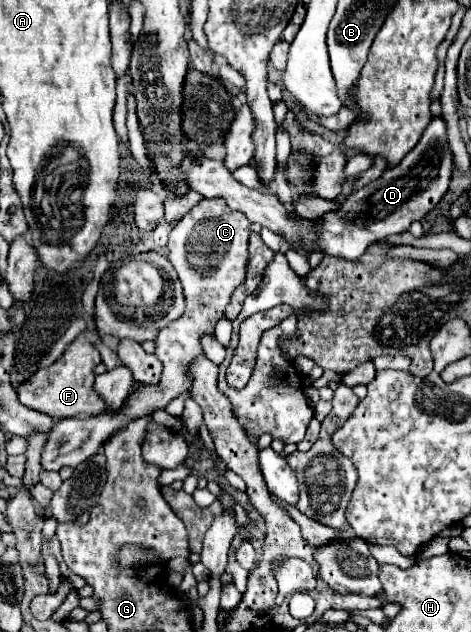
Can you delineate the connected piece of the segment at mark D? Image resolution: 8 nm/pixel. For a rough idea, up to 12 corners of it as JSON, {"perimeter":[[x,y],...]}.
{"perimeter":[[444,118],[398,166],[318,220],[218,160],[184,156],[188,190],[224,198],[308,254],[356,260],[442,200],[454,172]]}

